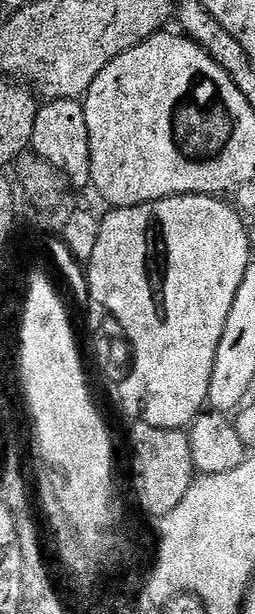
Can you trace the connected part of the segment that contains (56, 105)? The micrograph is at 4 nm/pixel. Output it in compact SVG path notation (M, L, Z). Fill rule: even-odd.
M57 99L41 106L32 134L35 154L56 168L65 180L69 179L76 187L84 187L91 181L92 155L94 159L94 128L89 112L86 107L84 111L82 104L74 99Z

